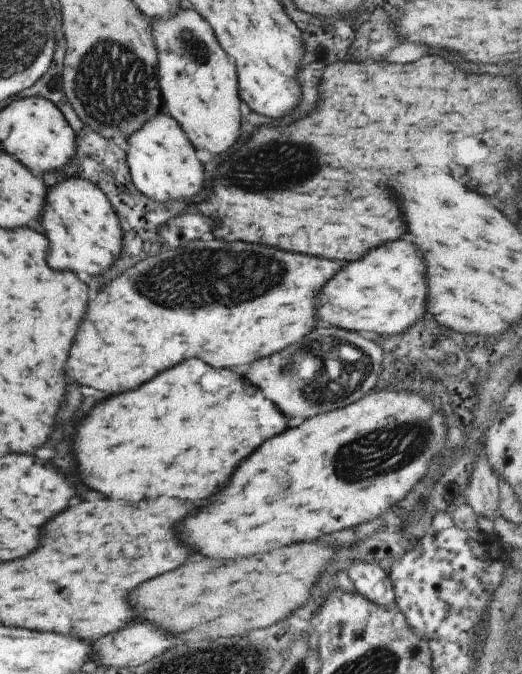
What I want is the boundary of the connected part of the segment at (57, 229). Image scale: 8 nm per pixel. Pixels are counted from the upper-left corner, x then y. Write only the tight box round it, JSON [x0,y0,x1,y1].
[42,176,124,276]

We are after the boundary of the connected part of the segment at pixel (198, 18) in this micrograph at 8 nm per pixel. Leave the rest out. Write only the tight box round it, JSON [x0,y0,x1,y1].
[152,4,240,156]

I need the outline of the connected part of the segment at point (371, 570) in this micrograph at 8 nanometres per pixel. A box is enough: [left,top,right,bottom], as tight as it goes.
[348,560,395,606]

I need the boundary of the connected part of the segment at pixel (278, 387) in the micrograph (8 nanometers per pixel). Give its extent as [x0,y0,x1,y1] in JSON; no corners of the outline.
[244,326,384,418]

